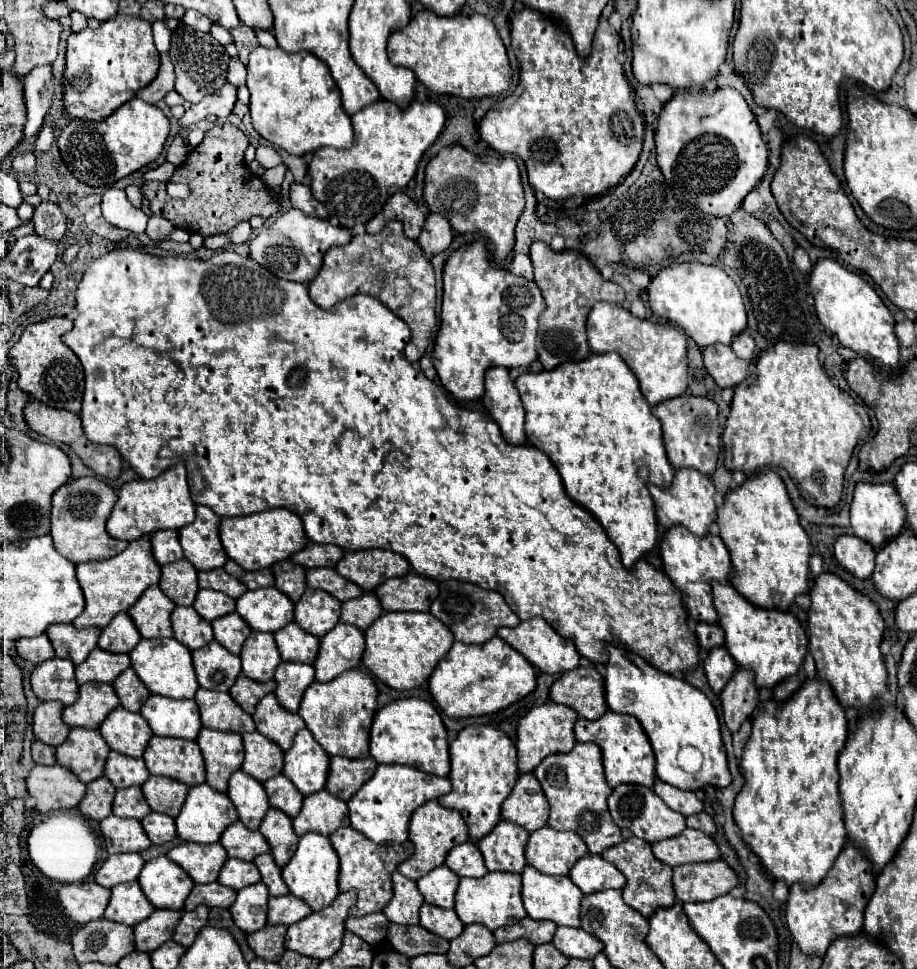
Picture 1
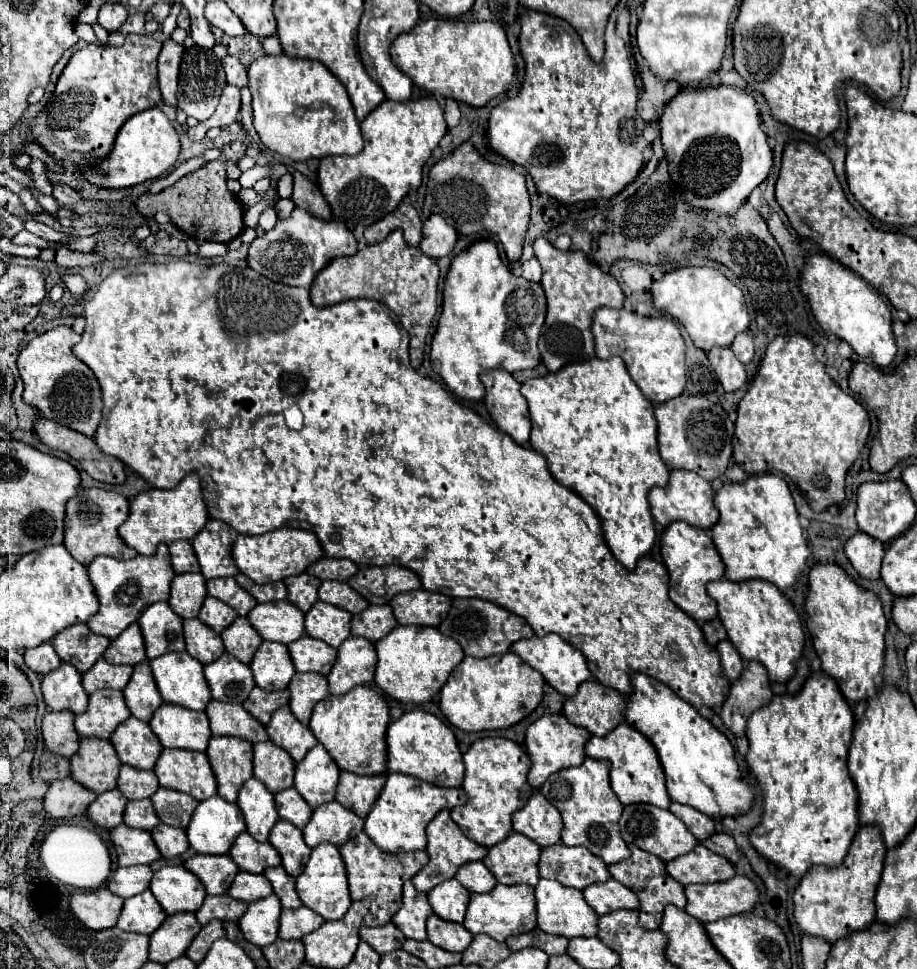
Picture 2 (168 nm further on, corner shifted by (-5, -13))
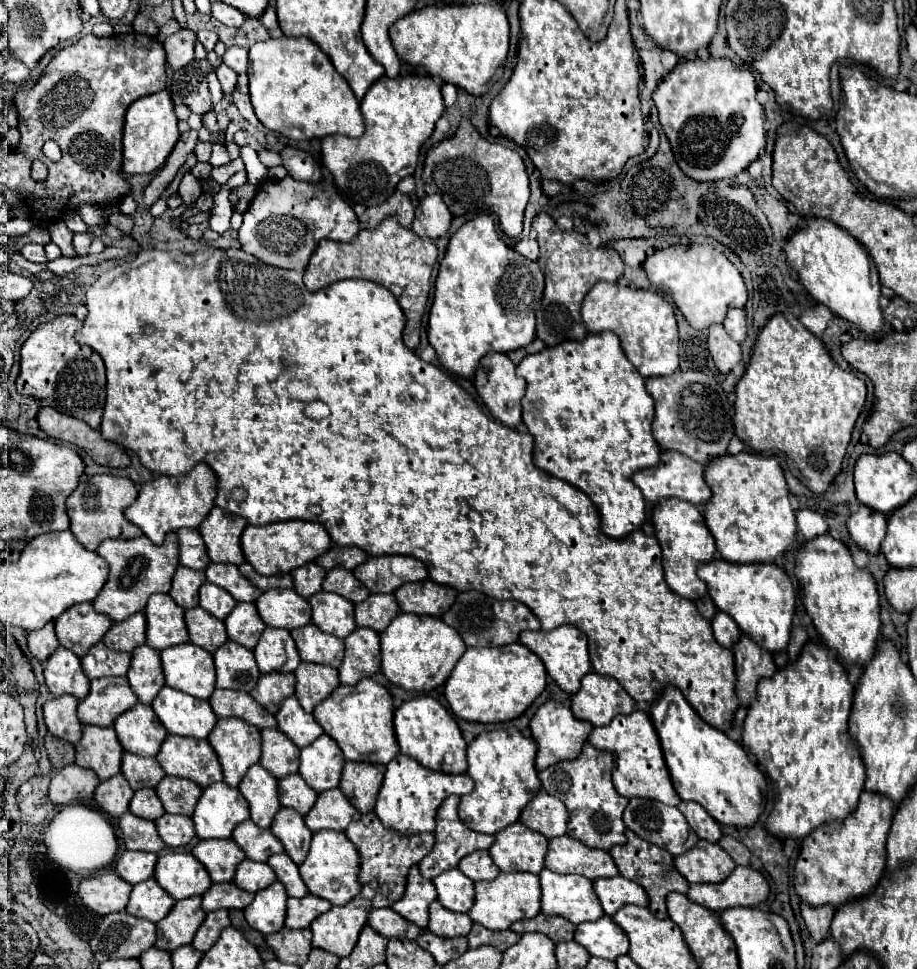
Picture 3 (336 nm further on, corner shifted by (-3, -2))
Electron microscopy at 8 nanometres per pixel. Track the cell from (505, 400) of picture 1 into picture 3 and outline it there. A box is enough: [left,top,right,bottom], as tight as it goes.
[474,351,526,427]

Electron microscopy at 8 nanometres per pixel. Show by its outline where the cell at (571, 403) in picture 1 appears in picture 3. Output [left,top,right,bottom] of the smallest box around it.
[516,331,660,539]

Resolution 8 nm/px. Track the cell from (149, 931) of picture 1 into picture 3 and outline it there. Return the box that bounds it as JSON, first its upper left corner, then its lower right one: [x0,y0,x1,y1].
[156,897,206,951]

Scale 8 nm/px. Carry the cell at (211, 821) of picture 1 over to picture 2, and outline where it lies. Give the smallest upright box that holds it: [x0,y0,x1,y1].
[186,796,246,854]

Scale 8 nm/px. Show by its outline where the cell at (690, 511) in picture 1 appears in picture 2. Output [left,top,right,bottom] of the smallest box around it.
[648,470,718,530]

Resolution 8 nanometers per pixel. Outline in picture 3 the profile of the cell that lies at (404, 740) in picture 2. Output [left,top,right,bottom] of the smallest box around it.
[394,695,466,773]

